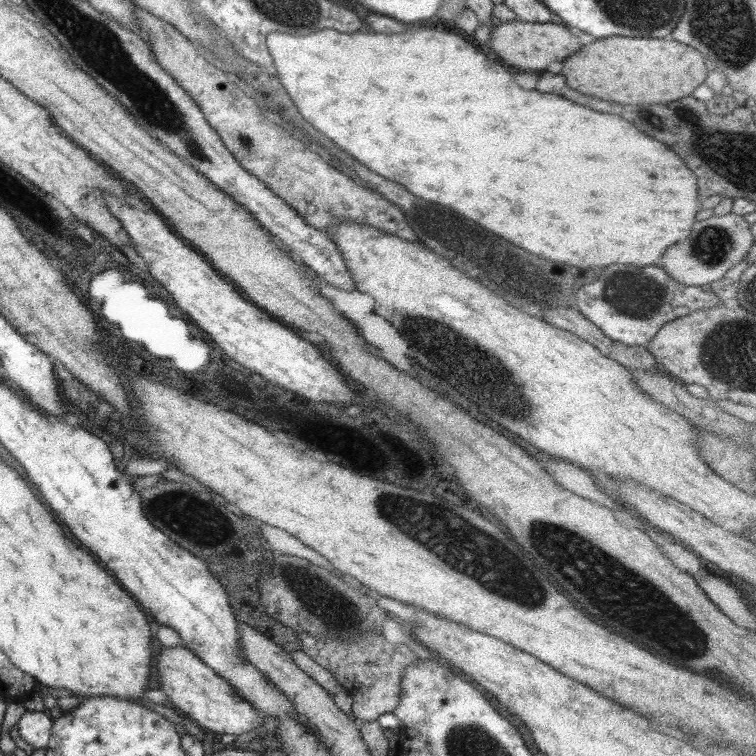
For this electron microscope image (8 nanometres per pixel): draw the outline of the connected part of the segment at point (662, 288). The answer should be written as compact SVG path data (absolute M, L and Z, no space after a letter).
M611 264L596 271L596 276L583 284L575 294L577 310L600 328L602 334L611 341L627 346L642 346L657 334L663 323L681 318L691 311L721 305L713 291L699 286L685 286L673 280L657 266L631 266L631 264Z

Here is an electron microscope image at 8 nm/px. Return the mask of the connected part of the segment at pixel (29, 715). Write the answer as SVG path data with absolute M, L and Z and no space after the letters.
M27 710L16 723L19 736L33 749L45 749L53 726L53 714Z

